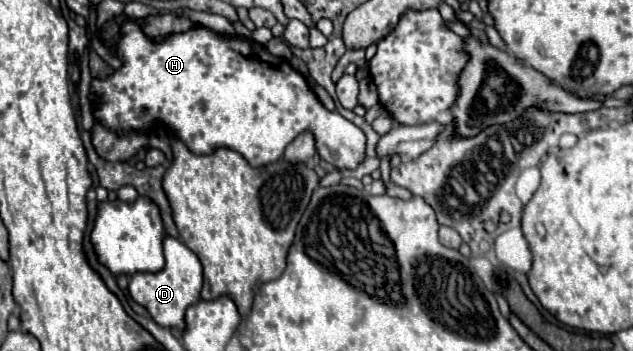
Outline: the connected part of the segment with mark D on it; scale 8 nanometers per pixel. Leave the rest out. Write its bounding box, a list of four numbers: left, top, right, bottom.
[128,236,202,330]

